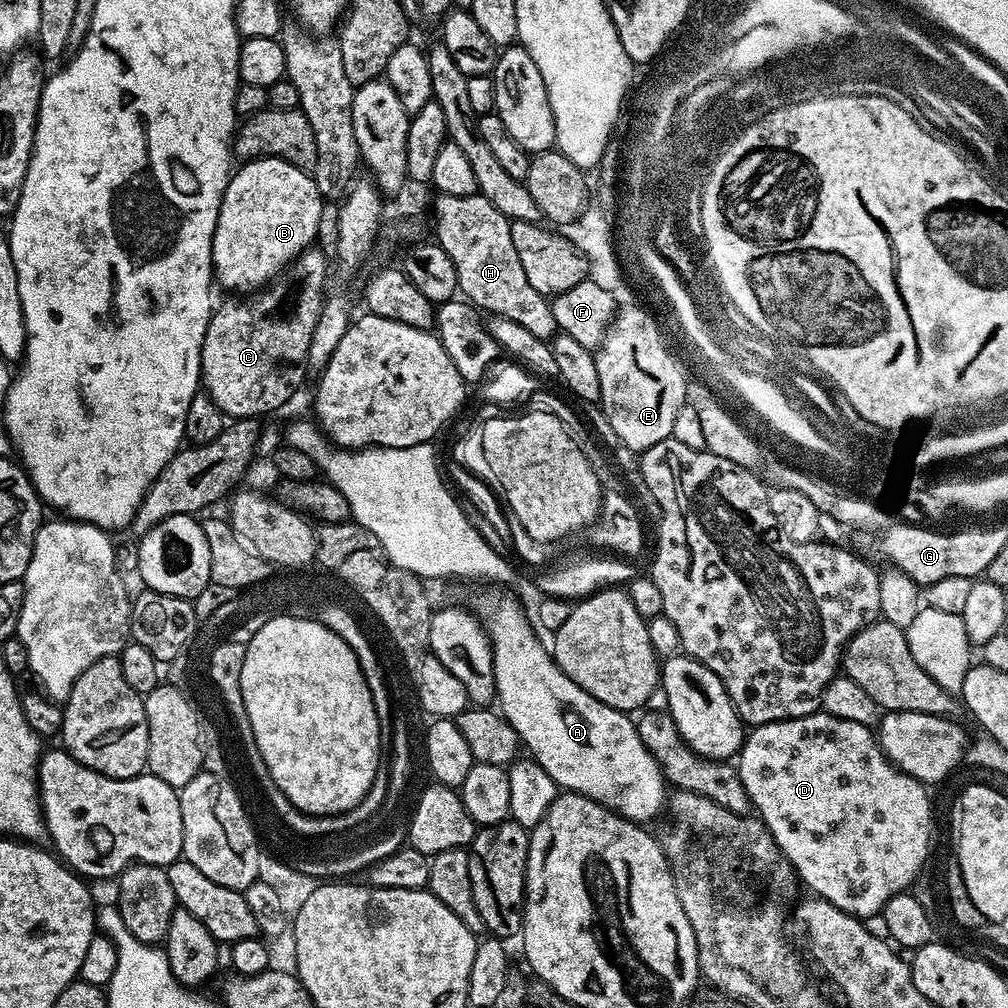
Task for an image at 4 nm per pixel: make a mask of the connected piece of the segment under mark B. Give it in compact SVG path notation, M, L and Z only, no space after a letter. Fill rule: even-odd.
M266 156L262 160L241 163L228 178L222 206L218 210L218 226L212 243L215 283L229 288L232 294L251 294L271 284L292 261L317 243L316 235L320 232L324 207L326 201L320 195L316 181L301 168L290 166L290 162Z

